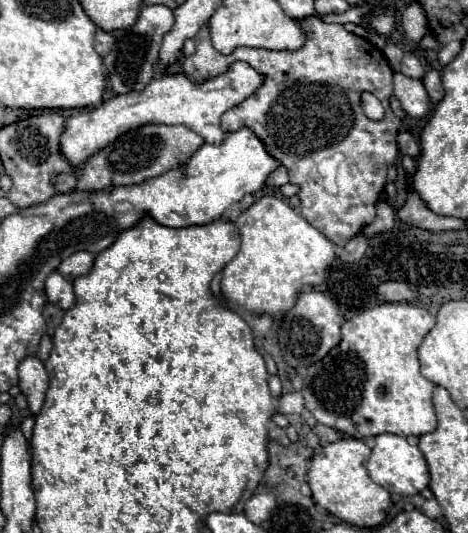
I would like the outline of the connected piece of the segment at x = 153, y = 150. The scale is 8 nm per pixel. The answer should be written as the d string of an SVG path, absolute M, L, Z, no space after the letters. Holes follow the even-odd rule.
M143 126L137 130L131 130L117 138L113 144L105 146L97 154L93 154L81 170L79 182L75 186L75 192L103 192L105 188L113 186L131 186L131 184L141 184L149 178L161 176L173 168L177 168L183 160L189 160L199 146L203 144L203 138L191 132L189 128L183 126ZM107 152L107 156L105 156ZM107 158L107 166L105 166Z

